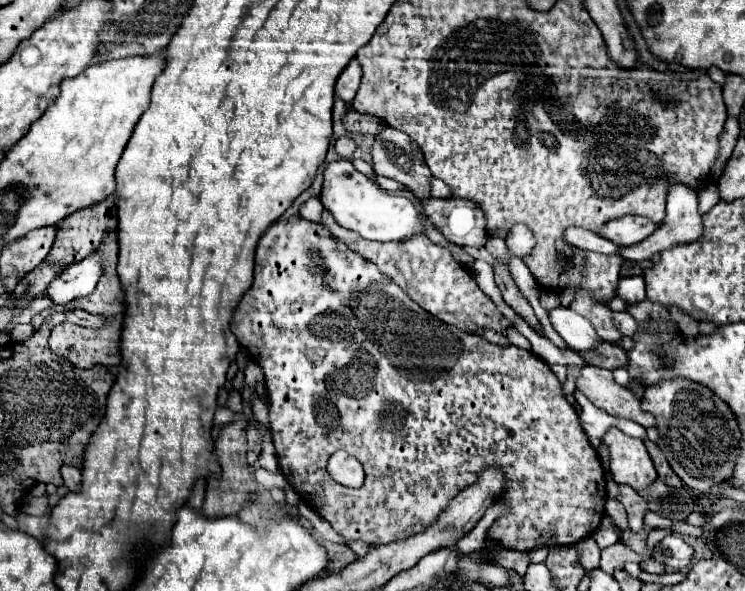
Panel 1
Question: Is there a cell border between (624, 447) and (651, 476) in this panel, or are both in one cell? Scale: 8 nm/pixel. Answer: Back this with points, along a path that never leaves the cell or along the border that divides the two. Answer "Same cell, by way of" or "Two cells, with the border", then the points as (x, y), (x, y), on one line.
Same cell, by way of (645, 457)

